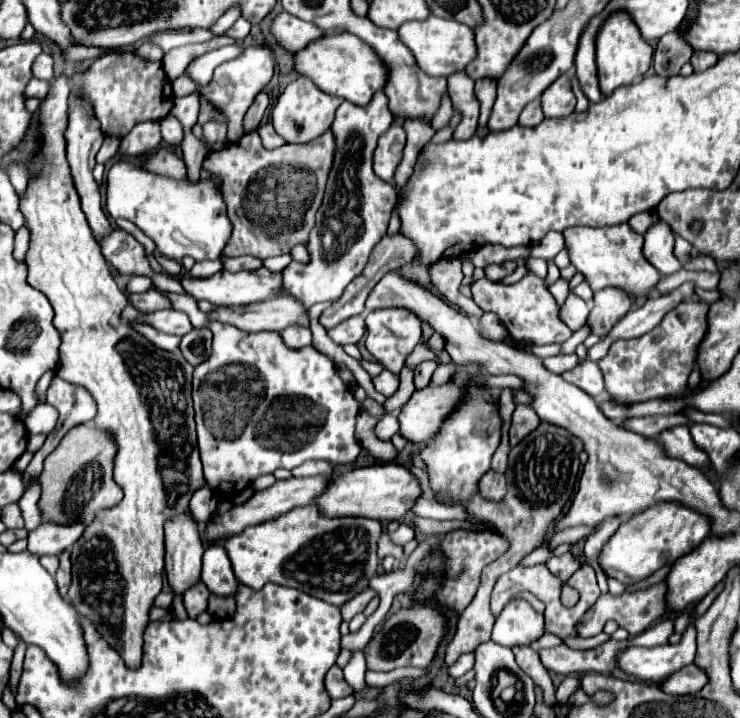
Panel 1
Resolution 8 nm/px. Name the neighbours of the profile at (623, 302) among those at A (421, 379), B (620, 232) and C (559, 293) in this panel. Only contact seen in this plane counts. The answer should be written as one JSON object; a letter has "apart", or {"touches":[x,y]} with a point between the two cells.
{"A":"apart","B":{"touches":[619,288]},"C":"apart"}

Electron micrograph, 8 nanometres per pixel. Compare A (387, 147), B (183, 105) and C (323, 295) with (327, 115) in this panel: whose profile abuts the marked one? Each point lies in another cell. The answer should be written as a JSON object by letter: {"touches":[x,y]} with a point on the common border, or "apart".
{"A":"apart","B":"apart","C":{"touches":[335,112]}}

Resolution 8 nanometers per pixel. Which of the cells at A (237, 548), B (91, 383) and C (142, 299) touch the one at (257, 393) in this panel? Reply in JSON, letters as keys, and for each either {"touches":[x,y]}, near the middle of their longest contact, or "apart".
{"A":"apart","B":{"touches":[196,429]},"C":{"touches":[166,297]}}

